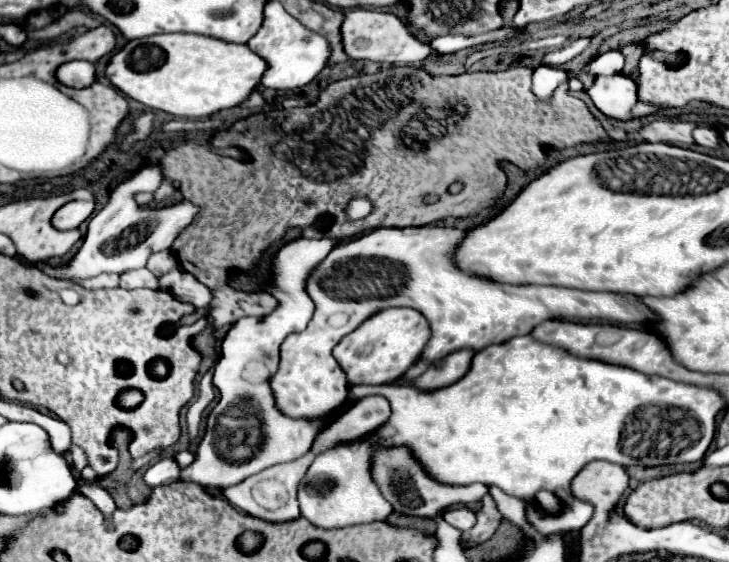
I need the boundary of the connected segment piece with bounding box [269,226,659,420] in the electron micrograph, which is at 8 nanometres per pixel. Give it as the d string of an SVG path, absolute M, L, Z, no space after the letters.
M421 226L421 228L377 228L371 234L343 242L335 246L329 256L315 268L307 282L307 292L315 302L315 314L307 330L301 334L291 334L281 344L281 362L277 374L269 380L277 408L295 420L319 420L337 410L349 392L349 382L345 372L331 356L333 346L349 332L353 332L363 320L387 306L409 306L419 310L429 326L431 338L423 348L421 360L437 362L455 350L469 348L479 352L491 344L499 344L517 336L531 334L531 328L539 326L545 320L575 320L575 322L613 322L613 324L631 324L631 326L649 326L659 322L655 310L651 310L635 294L611 294L611 292L587 292L571 290L561 286L511 286L505 282L491 282L489 278L479 278L461 270L455 264L457 246L463 242L465 230L445 228L445 226Z

